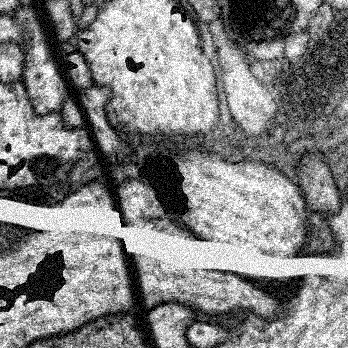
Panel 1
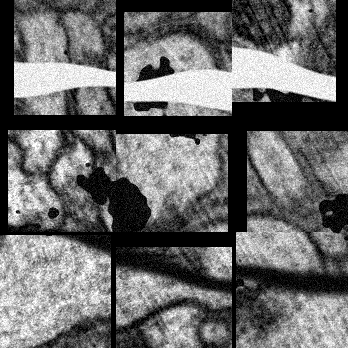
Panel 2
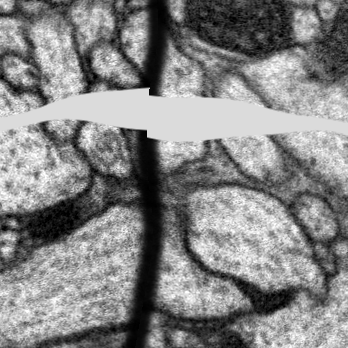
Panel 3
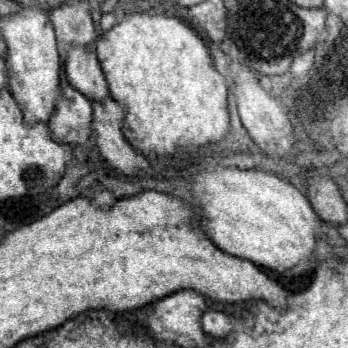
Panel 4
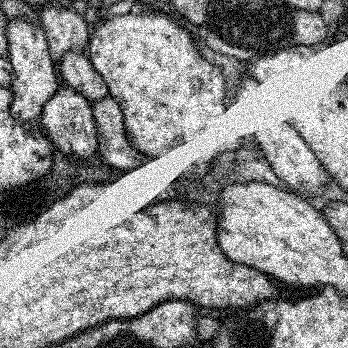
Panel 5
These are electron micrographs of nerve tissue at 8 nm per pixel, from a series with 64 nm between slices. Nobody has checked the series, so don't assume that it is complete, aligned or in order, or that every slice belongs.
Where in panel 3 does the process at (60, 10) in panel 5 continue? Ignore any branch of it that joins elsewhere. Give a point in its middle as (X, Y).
(94, 22)

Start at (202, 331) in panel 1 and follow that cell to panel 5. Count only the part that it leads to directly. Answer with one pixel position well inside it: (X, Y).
(206, 327)

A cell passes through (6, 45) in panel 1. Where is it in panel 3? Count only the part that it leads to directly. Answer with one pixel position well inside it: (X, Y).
(21, 73)

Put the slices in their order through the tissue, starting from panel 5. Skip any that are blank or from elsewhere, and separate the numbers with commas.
5, 3, 2, 4, 1

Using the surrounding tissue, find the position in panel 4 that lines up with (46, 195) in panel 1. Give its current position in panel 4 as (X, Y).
(34, 207)

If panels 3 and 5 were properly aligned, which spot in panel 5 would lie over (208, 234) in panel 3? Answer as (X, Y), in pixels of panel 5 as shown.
(237, 230)

